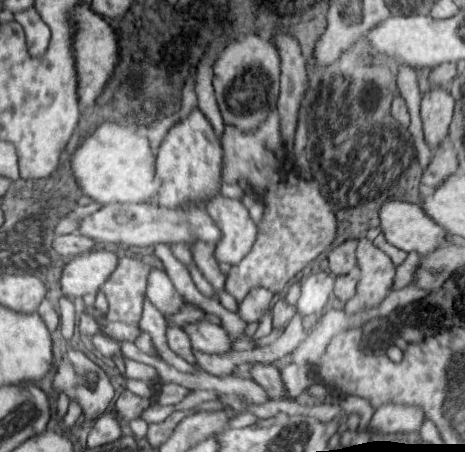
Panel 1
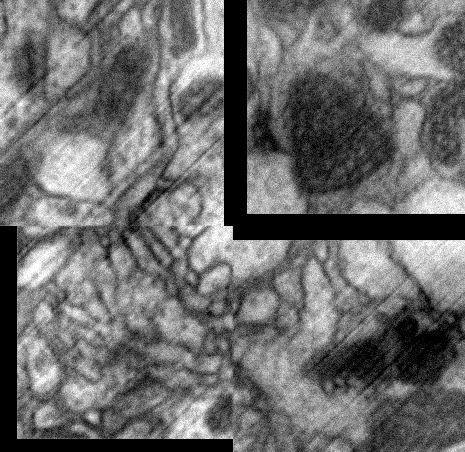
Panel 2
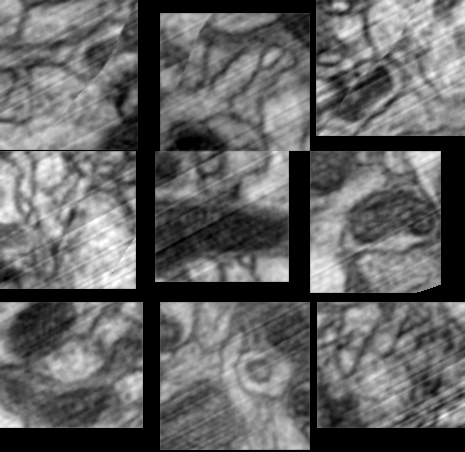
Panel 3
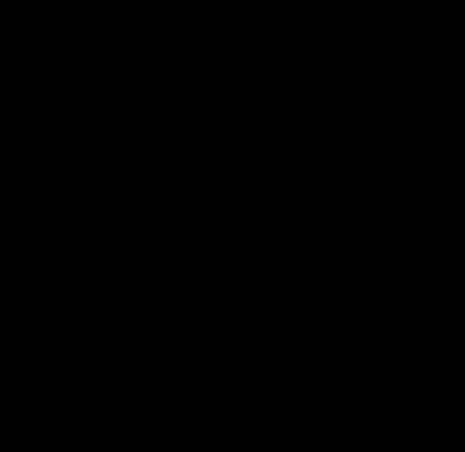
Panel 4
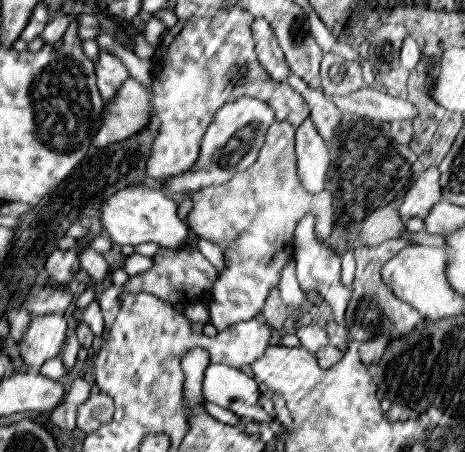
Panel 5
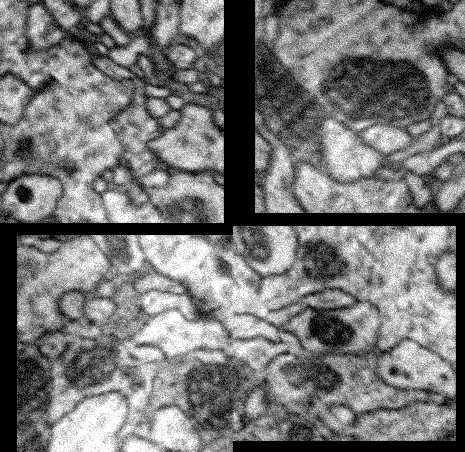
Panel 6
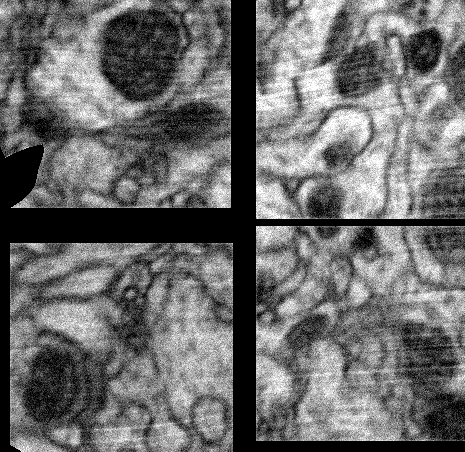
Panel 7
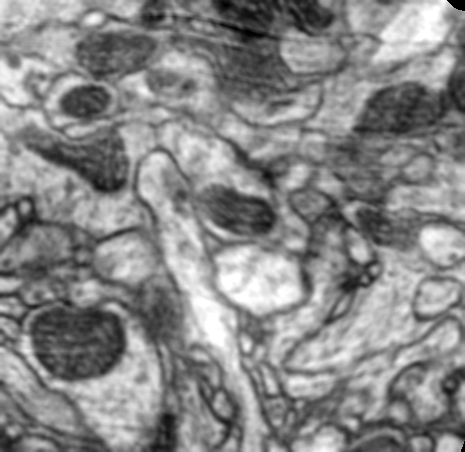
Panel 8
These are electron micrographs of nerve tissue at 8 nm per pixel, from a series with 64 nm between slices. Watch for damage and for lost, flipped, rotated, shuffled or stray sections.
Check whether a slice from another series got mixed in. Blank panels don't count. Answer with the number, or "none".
none

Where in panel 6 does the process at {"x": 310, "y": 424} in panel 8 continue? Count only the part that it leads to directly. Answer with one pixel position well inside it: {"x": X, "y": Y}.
{"x": 100, "y": 7}

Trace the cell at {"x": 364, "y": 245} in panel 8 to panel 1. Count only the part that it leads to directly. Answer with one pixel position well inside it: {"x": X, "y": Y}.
{"x": 300, "y": 228}

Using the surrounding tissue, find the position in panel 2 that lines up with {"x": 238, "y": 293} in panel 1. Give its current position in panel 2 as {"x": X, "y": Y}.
{"x": 197, "y": 265}

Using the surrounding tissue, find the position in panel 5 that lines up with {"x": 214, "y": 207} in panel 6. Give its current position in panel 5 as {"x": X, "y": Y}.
{"x": 213, "y": 202}

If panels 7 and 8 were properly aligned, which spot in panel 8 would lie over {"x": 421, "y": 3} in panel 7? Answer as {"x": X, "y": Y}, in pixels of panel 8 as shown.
{"x": 33, "y": 79}

